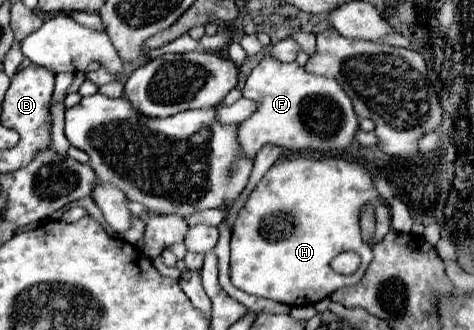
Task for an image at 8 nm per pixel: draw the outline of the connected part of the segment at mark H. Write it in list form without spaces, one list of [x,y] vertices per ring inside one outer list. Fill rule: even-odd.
[[[301,155],[273,165],[251,191],[235,219],[231,235],[231,283],[249,295],[285,305],[311,305],[329,297],[339,287],[355,285],[373,259],[373,243],[363,241],[359,227],[359,215],[365,205],[375,209],[373,243],[377,243],[389,233],[391,215],[363,165],[337,157],[315,161]],[[343,251],[355,251],[361,257],[361,265],[353,275],[335,273],[333,277],[329,263]]]

